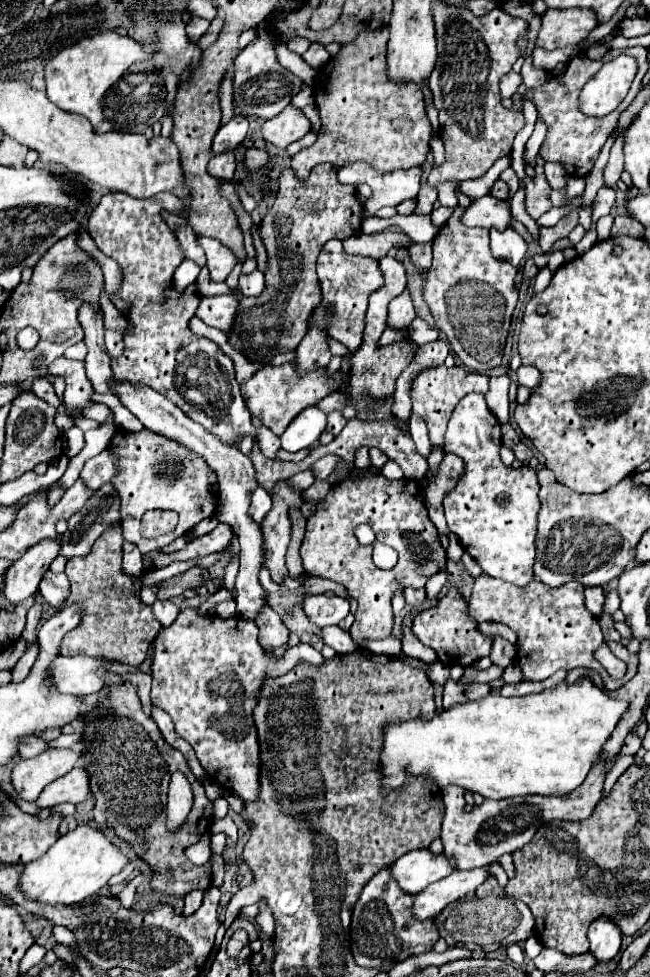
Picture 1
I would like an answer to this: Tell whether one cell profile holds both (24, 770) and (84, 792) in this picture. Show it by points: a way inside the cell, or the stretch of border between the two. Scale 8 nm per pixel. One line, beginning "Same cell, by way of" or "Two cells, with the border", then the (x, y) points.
Two cells, with the border (36, 801), (40, 792), (50, 782), (61, 778), (81, 763)

